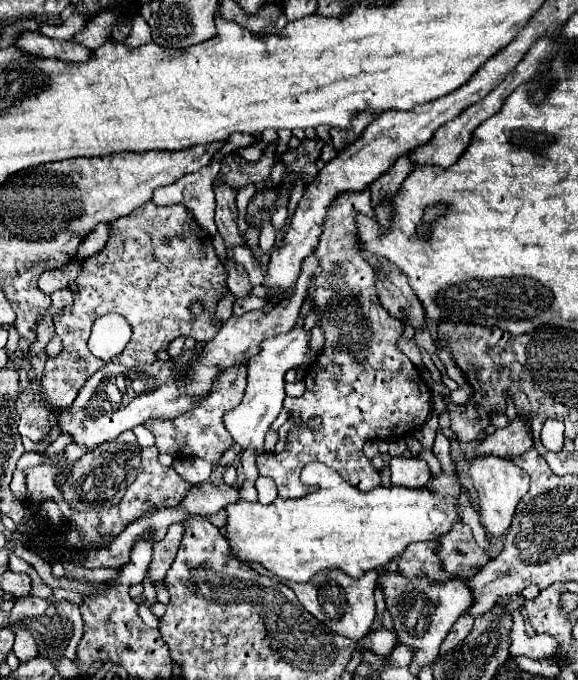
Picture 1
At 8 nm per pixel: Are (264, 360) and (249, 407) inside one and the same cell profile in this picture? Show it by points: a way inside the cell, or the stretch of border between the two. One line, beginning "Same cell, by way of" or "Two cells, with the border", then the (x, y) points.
Same cell, by way of (256, 401)

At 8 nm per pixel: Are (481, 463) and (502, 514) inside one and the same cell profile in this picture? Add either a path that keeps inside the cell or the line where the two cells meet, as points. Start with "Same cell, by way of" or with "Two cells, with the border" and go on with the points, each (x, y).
Same cell, by way of (487, 491), (504, 512)

